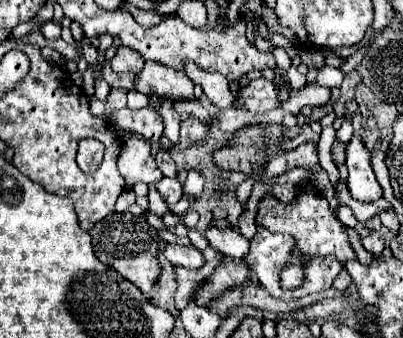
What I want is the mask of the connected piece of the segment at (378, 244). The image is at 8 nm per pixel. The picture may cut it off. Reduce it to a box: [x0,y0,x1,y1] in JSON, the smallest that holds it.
[362,231,384,257]

